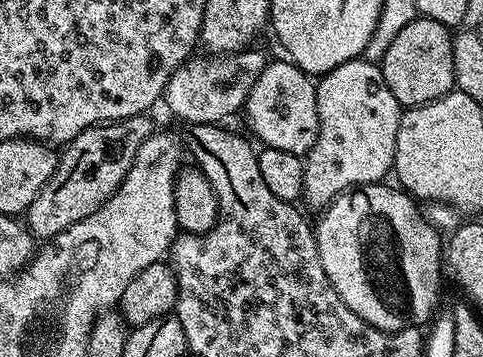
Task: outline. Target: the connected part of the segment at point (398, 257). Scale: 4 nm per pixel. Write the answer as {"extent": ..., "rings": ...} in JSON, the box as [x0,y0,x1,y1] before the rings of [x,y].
{"extent":[315,183,443,333],"rings":[[[374,183],[371,185],[359,185],[338,197],[324,209],[320,210],[318,221],[315,221],[315,232],[317,234],[317,250],[319,251],[319,263],[323,263],[323,271],[327,271],[327,279],[331,287],[347,303],[359,319],[363,319],[366,325],[374,325],[377,329],[382,329],[388,333],[398,333],[400,329],[412,329],[414,327],[425,327],[433,321],[435,314],[438,312],[437,300],[441,297],[441,265],[443,269],[443,237],[433,224],[425,218],[424,212],[419,208],[418,202],[410,194],[402,191],[400,188],[392,189],[389,183]]]}

